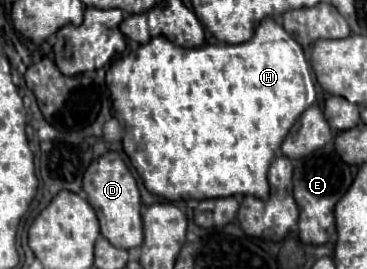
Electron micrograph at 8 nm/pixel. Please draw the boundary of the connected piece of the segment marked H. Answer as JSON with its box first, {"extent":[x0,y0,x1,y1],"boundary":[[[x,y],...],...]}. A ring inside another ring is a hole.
{"extent":[106,17,316,203],"boundary":[[[265,17],[259,27],[255,29],[255,35],[239,45],[201,45],[195,49],[177,47],[171,41],[167,41],[163,35],[153,37],[147,45],[141,45],[135,53],[123,56],[111,63],[106,72],[106,84],[110,91],[112,107],[119,117],[115,117],[120,123],[123,135],[123,151],[129,155],[133,167],[141,175],[147,191],[165,197],[167,201],[176,203],[189,199],[211,199],[211,197],[231,197],[231,195],[253,195],[257,199],[269,197],[269,181],[267,171],[277,155],[285,135],[297,121],[297,117],[316,101],[316,89],[314,75],[308,64],[302,47],[287,35],[287,31],[275,23],[271,17]]]}

